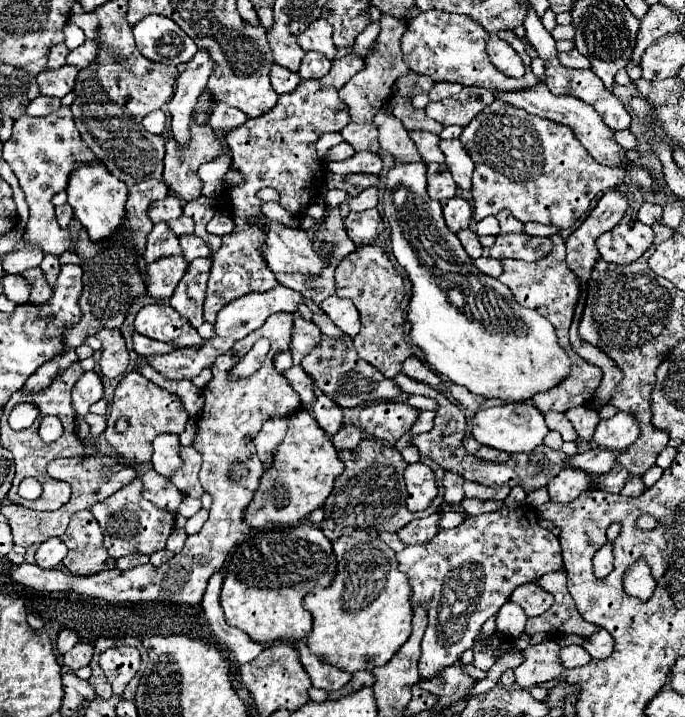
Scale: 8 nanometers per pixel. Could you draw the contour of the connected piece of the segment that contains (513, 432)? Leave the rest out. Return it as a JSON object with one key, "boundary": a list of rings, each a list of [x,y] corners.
{"boundary":[[[513,403],[513,405],[501,405],[501,407],[491,407],[491,409],[481,409],[473,417],[473,437],[487,447],[501,449],[507,453],[529,453],[537,445],[543,443],[547,435],[547,425],[543,419],[543,413],[537,411],[533,403]]]}

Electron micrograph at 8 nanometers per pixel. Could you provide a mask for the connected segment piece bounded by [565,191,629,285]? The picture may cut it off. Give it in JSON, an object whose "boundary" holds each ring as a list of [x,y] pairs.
{"boundary":[[[607,191],[587,219],[567,237],[567,265],[579,277],[581,285],[587,283],[589,271],[599,259],[595,239],[617,225],[627,211],[627,197],[619,191]]]}

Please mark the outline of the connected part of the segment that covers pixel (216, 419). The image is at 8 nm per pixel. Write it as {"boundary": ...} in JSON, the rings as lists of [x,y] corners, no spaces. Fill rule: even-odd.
{"boundary":[[[277,313],[271,315],[265,325],[257,331],[253,331],[249,337],[241,339],[235,343],[231,351],[225,355],[217,357],[213,363],[213,379],[211,383],[203,389],[205,393],[205,407],[201,411],[201,417],[197,419],[197,437],[195,437],[195,447],[203,455],[203,465],[199,471],[199,481],[203,489],[211,495],[213,505],[209,511],[209,519],[205,521],[203,529],[195,535],[189,535],[185,541],[185,547],[181,553],[177,553],[173,559],[169,559],[165,565],[155,567],[155,565],[139,565],[129,571],[119,571],[119,569],[109,569],[109,571],[99,571],[93,575],[73,575],[63,569],[41,569],[37,565],[17,565],[11,571],[11,577],[27,585],[35,591],[75,591],[81,595],[105,599],[111,603],[137,603],[137,601],[169,601],[177,605],[191,605],[199,607],[207,581],[209,577],[225,563],[229,551],[245,539],[249,533],[249,525],[243,519],[245,507],[251,503],[259,479],[263,475],[263,465],[257,459],[253,439],[261,431],[261,425],[271,419],[271,417],[289,417],[301,407],[301,399],[297,391],[293,391],[291,383],[275,371],[273,367],[273,357],[279,351],[287,351],[291,343],[291,333],[293,333],[293,313]],[[259,337],[267,337],[271,341],[271,351],[263,363],[263,367],[237,383],[227,381],[227,369],[231,369],[251,347]],[[233,461],[243,461],[249,467],[249,475],[237,483],[233,483],[227,477],[227,469]]]}

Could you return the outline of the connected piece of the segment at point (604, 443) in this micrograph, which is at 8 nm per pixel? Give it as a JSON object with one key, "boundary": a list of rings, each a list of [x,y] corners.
{"boundary":[[[617,413],[611,419],[599,423],[593,433],[593,443],[611,451],[625,451],[639,437],[639,427],[633,415]]]}

